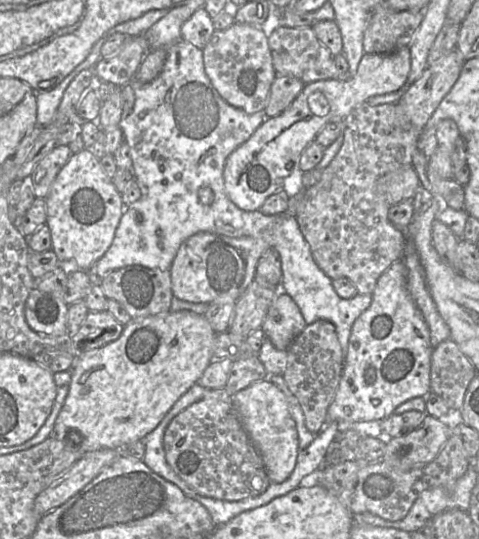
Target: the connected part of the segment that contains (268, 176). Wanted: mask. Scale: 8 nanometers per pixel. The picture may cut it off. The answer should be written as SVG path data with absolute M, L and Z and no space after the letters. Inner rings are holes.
M402 47L392 53L364 53L354 76L347 80L325 79L305 84L292 103L280 114L267 117L253 134L238 146L226 159L223 178L230 200L241 210L260 210L265 200L274 192L283 189L285 179L293 169L299 169L299 160L306 146L331 119L345 119L352 109L375 96L400 89L407 80L411 67L409 47Z

